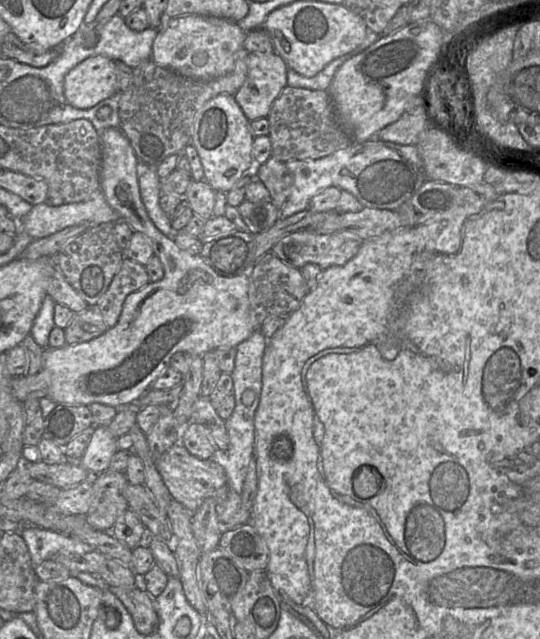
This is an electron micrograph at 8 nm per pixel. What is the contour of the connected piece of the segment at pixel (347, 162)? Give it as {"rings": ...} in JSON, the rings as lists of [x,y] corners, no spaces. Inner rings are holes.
{"rings":[[[378,138],[364,143],[354,143],[331,155],[315,160],[292,160],[285,166],[293,176],[292,192],[284,205],[279,208],[279,218],[283,219],[297,212],[307,210],[315,195],[329,187],[336,187],[352,194],[364,207],[397,211],[428,180],[422,159],[415,145],[398,145]]]}

